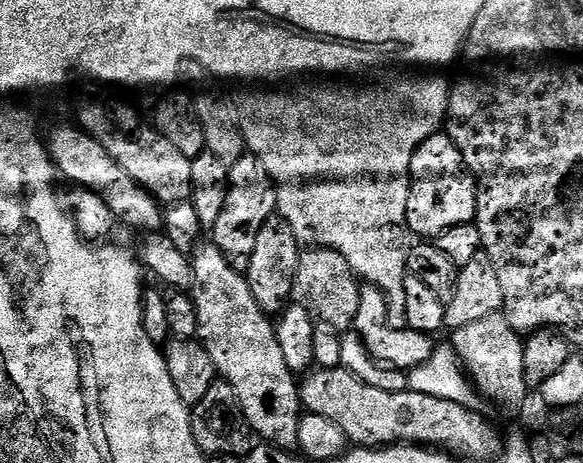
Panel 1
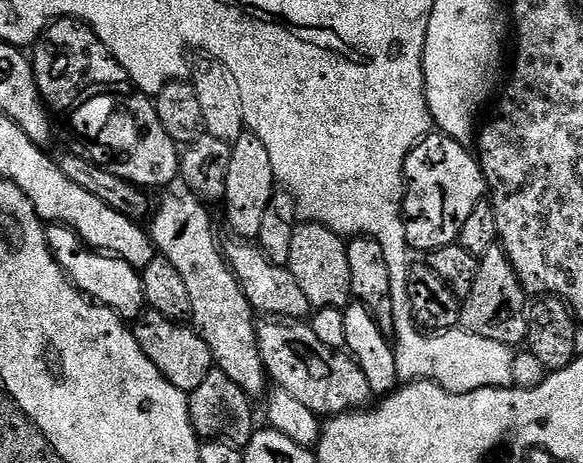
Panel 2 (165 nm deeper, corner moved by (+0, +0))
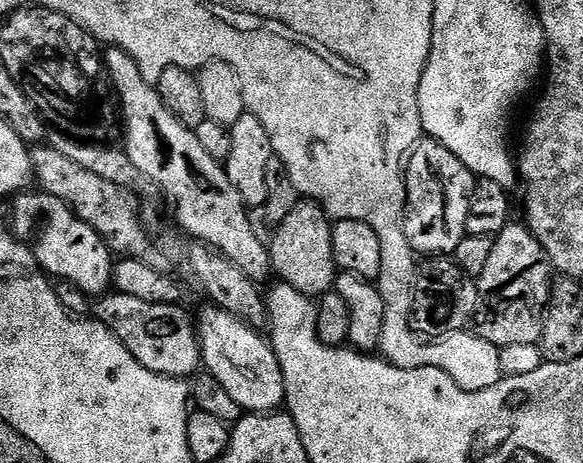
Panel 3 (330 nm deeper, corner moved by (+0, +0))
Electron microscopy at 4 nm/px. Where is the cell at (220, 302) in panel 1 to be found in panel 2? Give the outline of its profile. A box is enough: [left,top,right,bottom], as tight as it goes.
[150,194,269,398]

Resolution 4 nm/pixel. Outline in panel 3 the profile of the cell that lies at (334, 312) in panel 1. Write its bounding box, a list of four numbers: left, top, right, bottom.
[268,198,338,298]

